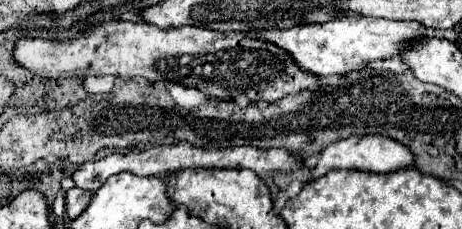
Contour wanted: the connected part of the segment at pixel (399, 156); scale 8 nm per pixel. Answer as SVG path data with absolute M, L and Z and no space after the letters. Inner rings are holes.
M353 135L347 139L341 139L329 149L321 153L321 159L317 167L311 171L313 179L325 175L331 169L357 169L357 171L371 171L371 173L393 173L399 169L407 169L415 165L415 155L411 149L401 145L399 141L393 141L383 135Z

